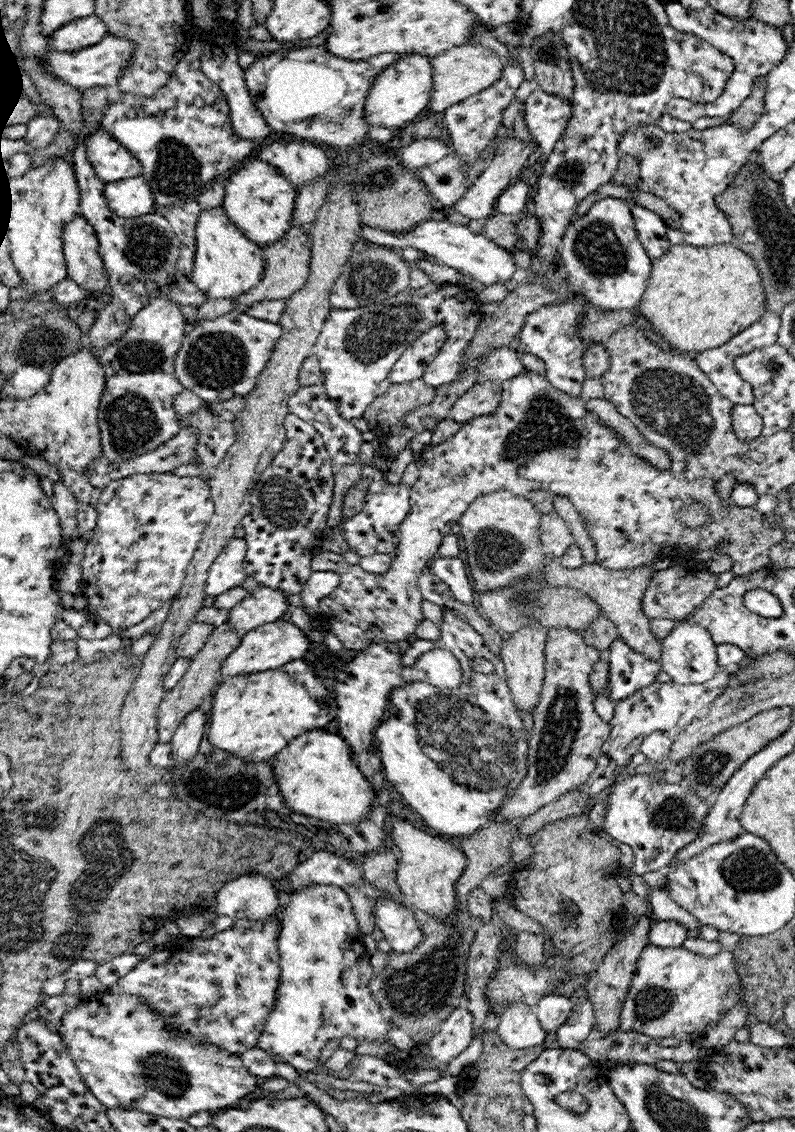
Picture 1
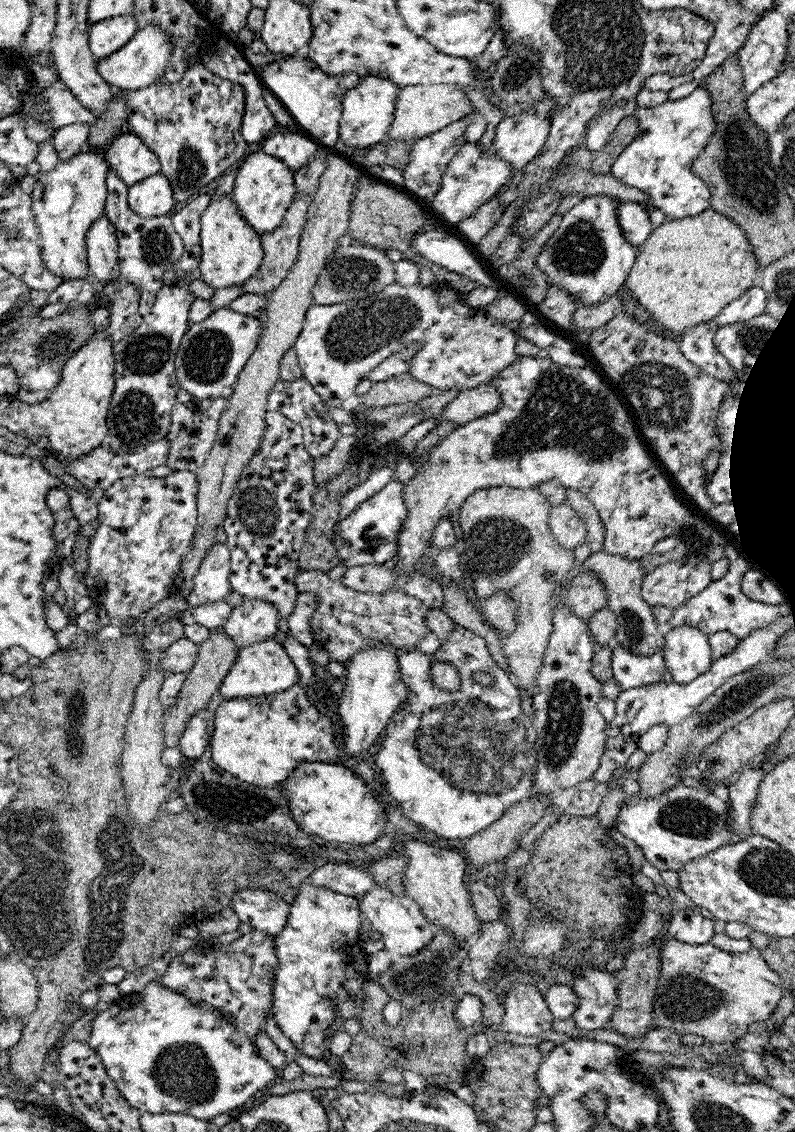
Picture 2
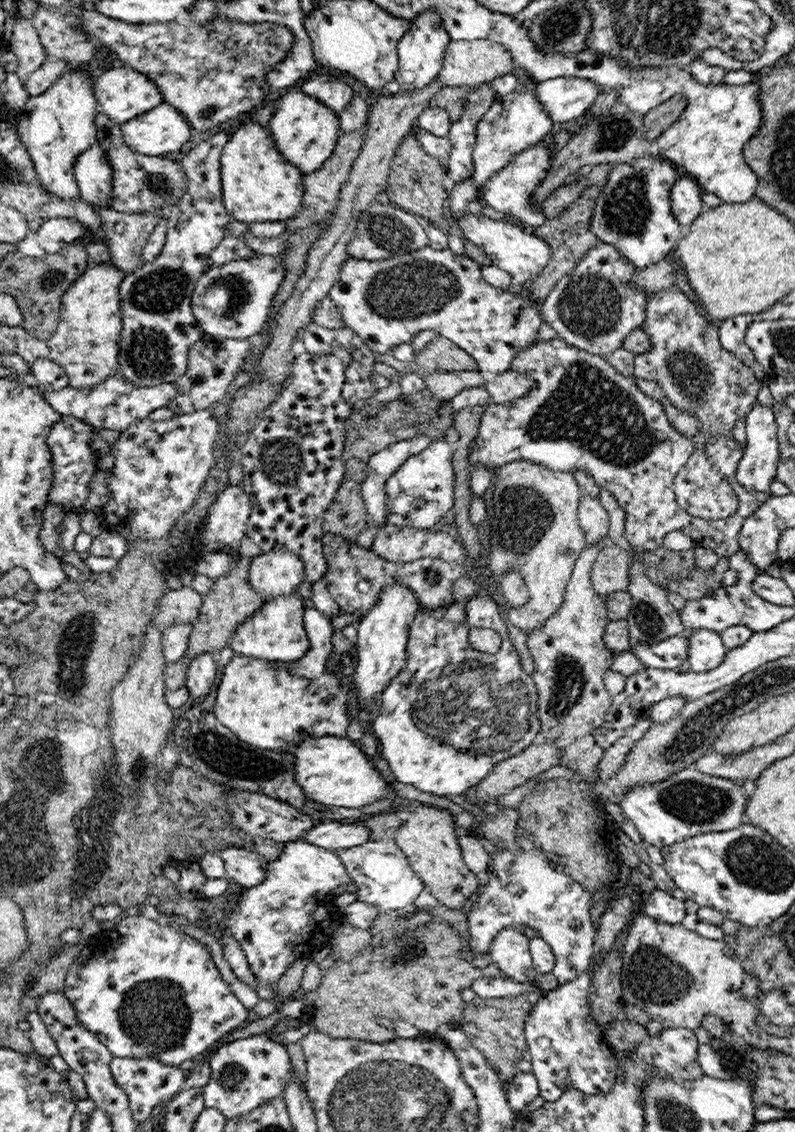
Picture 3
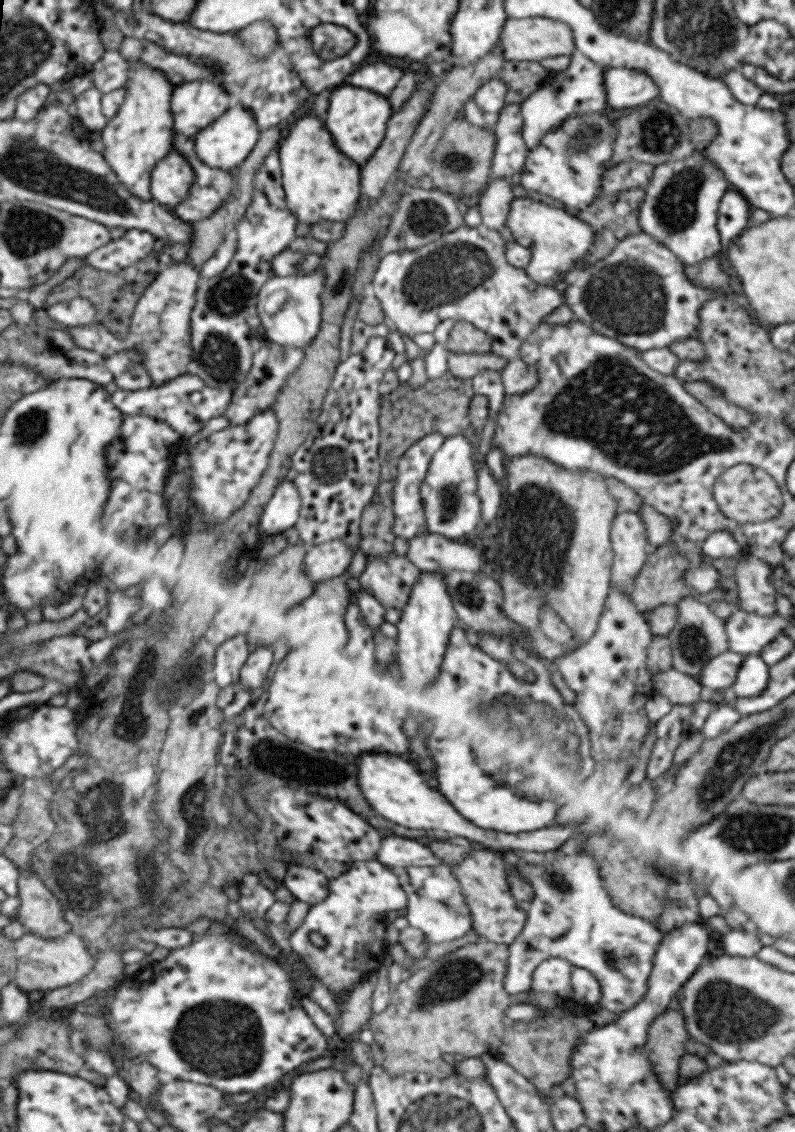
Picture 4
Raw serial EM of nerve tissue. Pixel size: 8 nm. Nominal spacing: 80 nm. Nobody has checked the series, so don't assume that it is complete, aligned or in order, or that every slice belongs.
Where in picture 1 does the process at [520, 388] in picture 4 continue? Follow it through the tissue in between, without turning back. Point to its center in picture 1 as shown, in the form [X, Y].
[485, 399]

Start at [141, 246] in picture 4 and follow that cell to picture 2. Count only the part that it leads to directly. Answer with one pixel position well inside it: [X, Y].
[70, 294]

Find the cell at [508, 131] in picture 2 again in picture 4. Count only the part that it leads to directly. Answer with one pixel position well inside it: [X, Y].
[625, 88]

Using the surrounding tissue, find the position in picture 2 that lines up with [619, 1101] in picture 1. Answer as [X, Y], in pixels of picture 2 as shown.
[648, 1097]

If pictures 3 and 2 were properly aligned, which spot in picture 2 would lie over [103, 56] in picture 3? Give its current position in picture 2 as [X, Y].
[114, 120]

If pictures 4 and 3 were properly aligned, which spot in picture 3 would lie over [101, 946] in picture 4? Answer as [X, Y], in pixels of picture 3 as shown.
[50, 917]

